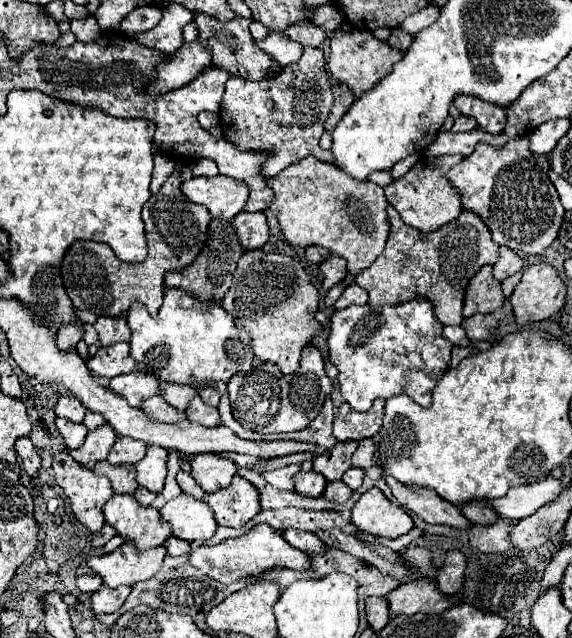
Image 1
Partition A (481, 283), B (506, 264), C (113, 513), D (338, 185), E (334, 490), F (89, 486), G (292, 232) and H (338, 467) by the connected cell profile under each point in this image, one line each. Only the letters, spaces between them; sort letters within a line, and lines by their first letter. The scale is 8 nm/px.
A
B
C
D G
E
F
H

